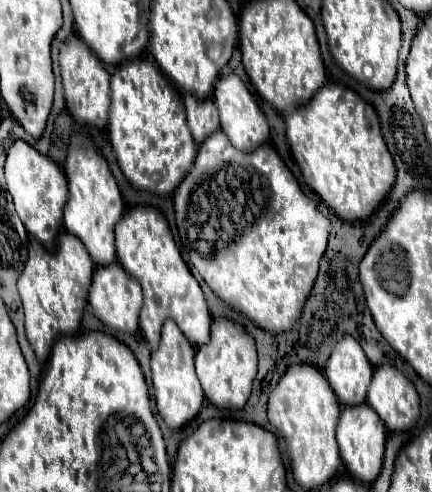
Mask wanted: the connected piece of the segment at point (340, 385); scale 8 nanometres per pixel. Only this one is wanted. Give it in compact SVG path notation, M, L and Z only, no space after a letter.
M345 335L325 365L325 377L343 405L359 405L365 401L373 369L361 345Z

